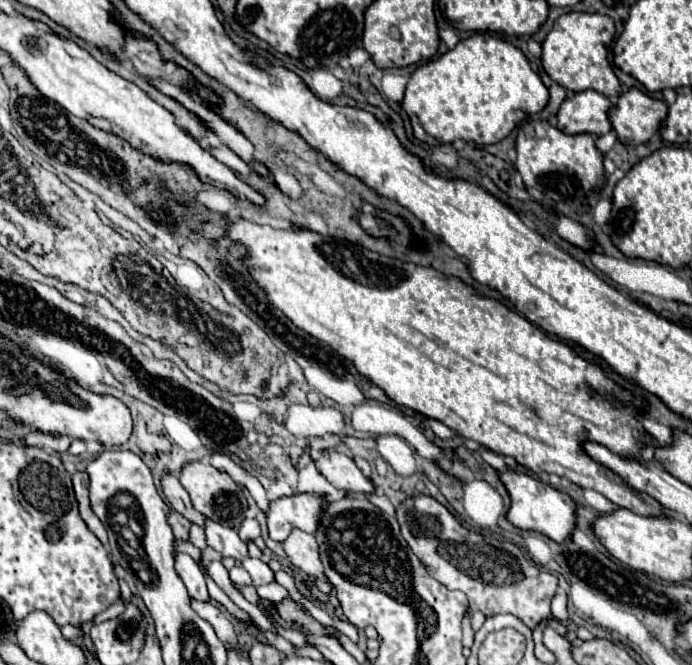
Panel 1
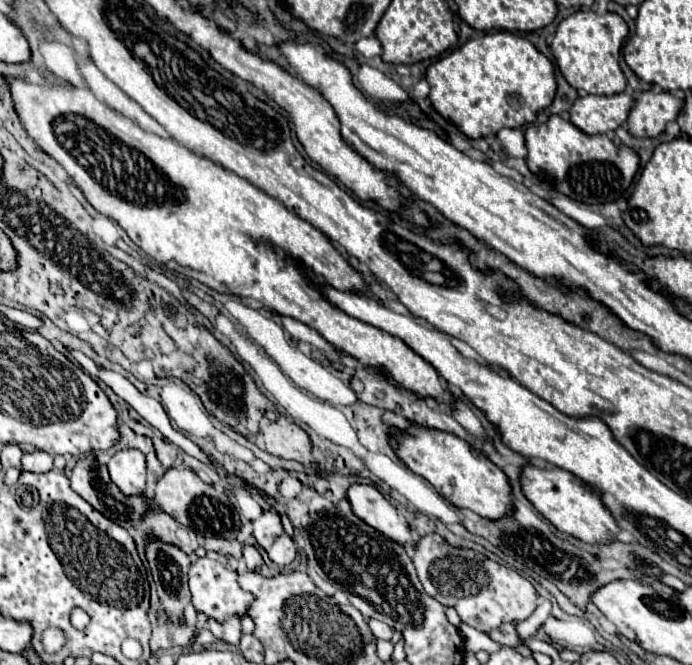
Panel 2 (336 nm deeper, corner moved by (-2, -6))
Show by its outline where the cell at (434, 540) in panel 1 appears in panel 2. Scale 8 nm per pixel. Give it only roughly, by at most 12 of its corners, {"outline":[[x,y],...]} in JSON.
{"outline":[[438,534],[416,542],[428,596],[488,632],[536,608],[530,580]]}

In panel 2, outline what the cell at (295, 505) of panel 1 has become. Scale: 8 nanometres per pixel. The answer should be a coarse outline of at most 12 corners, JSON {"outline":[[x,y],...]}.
{"outline":[[278,512],[252,522],[252,536],[268,550],[284,534]]}

